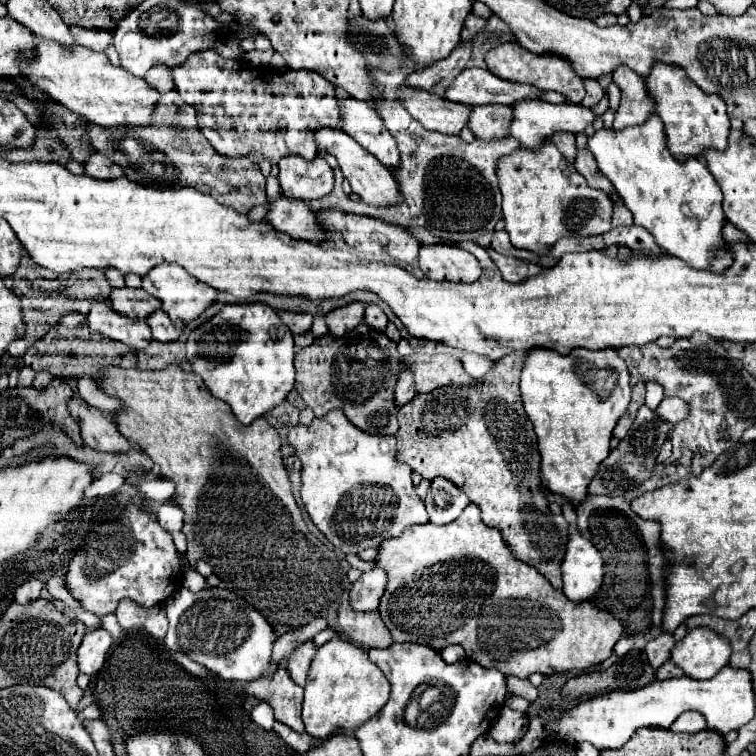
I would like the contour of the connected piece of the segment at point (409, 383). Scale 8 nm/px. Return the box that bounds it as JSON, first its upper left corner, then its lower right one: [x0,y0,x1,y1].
[395,371,415,407]

